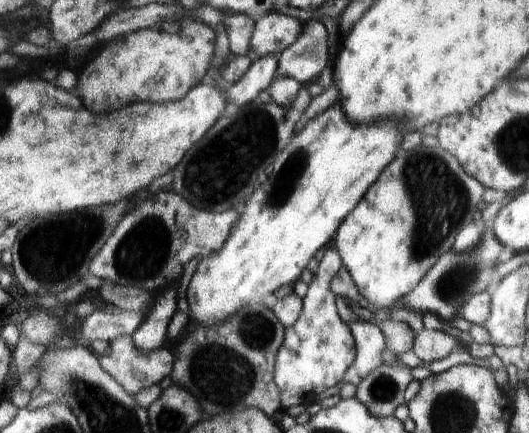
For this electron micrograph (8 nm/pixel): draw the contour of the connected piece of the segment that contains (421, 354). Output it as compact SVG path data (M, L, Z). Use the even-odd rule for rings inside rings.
M423 328L415 335L413 351L422 362L431 365L434 361L441 360L452 351L456 351L460 345L449 334L441 331L433 331Z

